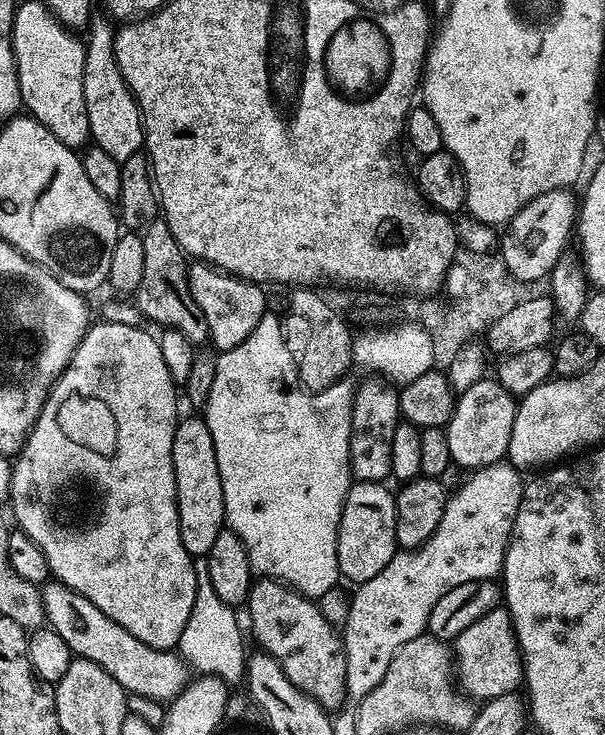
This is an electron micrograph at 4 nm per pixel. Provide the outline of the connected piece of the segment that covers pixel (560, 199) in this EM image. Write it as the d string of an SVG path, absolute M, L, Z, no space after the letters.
M554 188L538 194L513 220L508 221L504 236L504 245L498 249L506 267L515 280L542 281L549 275L559 256L569 247L568 239L573 239L574 229L578 224L578 200L571 196L568 188Z

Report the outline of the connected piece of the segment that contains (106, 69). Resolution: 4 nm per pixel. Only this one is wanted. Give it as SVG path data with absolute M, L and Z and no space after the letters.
M93 15L88 22L82 90L86 90L86 118L90 118L91 143L106 150L110 158L123 162L130 158L130 154L144 148L144 117L140 115L138 102L118 70L114 54L116 32L112 28L113 21L104 16Z

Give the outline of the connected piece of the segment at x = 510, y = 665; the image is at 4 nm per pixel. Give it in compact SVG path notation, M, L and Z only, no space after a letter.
M501 606L482 614L478 622L470 622L470 626L456 636L454 662L459 683L480 702L510 694L524 684L524 659L520 657L520 644L516 641L514 622L507 607Z

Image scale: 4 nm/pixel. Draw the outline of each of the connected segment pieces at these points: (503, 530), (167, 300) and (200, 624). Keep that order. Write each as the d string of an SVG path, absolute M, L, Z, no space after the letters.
M511 463L488 464L484 468L475 469L472 476L460 489L449 495L442 522L438 522L438 530L430 534L430 538L415 550L397 550L394 558L386 562L386 567L379 574L374 574L365 584L359 585L349 599L349 614L342 625L342 639L346 654L346 690L347 703L355 706L382 682L386 669L406 642L425 635L430 622L430 610L434 610L438 598L442 594L450 594L454 586L462 586L462 582L475 580L496 580L504 570L504 555L508 549L508 541L512 538L512 527L518 514L518 506L522 502L525 481L520 480L521 473Z
M163 218L151 220L143 229L142 251L146 253L142 262L142 282L134 294L134 304L143 319L178 330L193 346L203 345L200 343L208 340L208 327L206 318L202 318L202 310L198 310L198 302L194 302L188 289L189 261Z
M193 559L192 565L196 575L194 610L190 610L190 618L186 618L186 626L182 630L182 638L178 645L178 655L191 671L193 668L193 673L218 676L225 684L235 686L246 676L244 636L240 633L239 622L236 621L237 609L222 602L214 586L210 586L207 559Z

